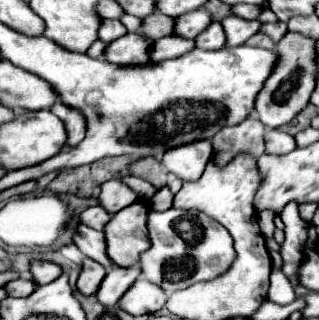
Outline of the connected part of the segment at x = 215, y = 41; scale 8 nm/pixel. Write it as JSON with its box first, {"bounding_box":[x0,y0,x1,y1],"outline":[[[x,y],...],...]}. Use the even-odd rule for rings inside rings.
{"bounding_box":[196,23,226,49],"outline":[[[210,23],[196,39],[196,47],[198,49],[222,49],[224,43],[226,43],[226,37],[224,37],[224,29],[220,23]]]}

